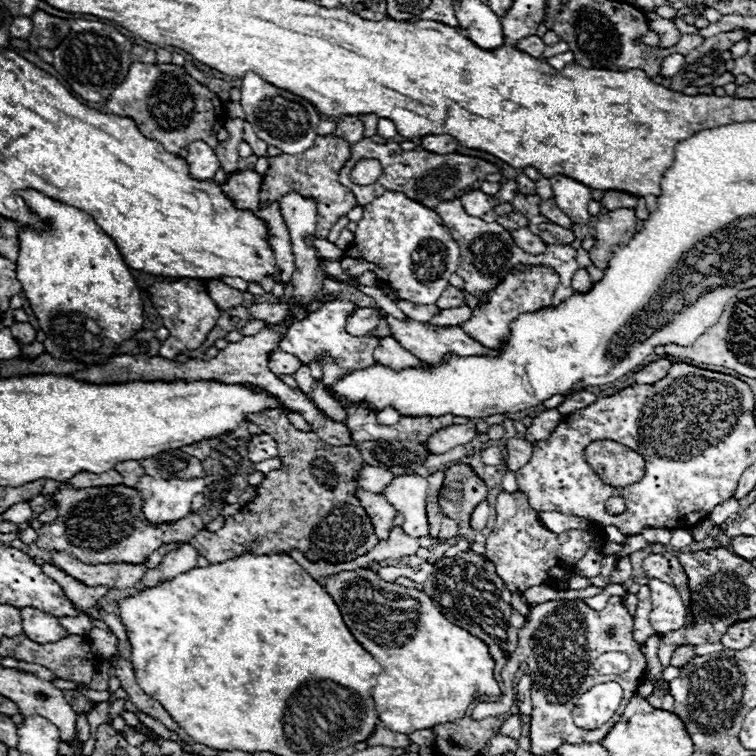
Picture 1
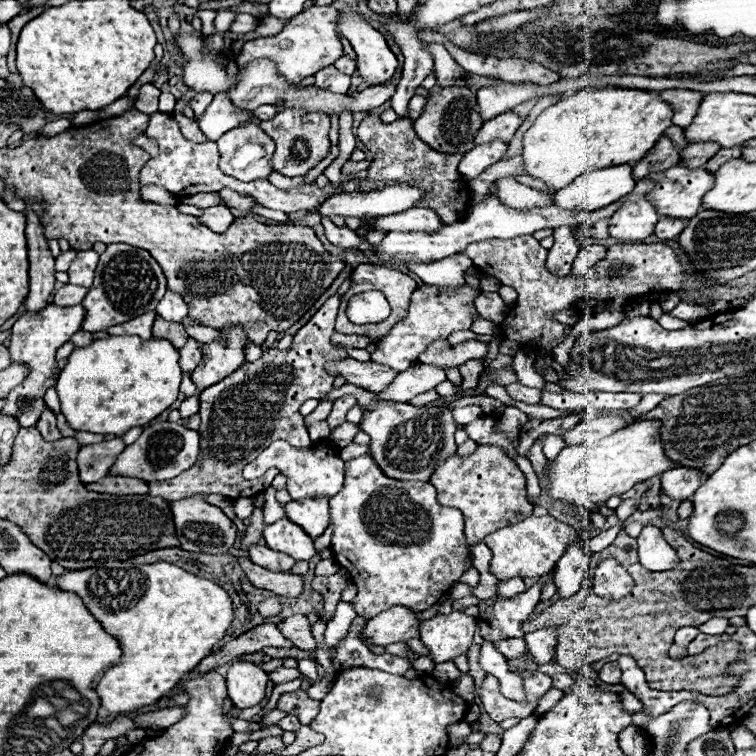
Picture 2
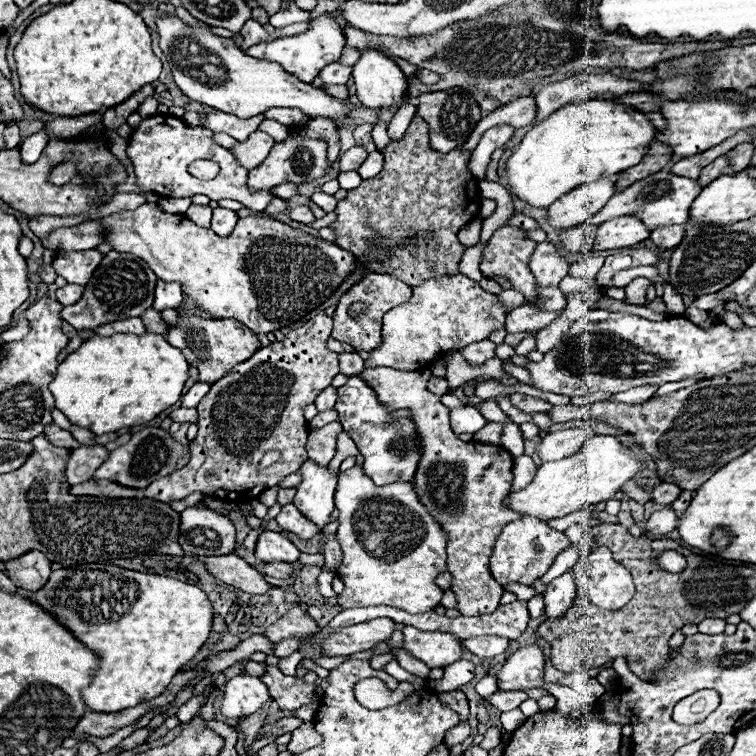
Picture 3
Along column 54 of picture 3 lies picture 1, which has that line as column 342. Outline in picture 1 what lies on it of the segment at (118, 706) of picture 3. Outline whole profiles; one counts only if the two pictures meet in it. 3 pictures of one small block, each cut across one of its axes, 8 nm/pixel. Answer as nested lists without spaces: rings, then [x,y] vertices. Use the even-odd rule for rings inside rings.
[[[356,568],[350,572],[344,570],[334,576],[326,576],[324,588],[334,598],[344,624],[356,642],[362,644],[362,648],[382,666],[382,674],[378,676],[378,684],[372,688],[370,696],[376,704],[380,722],[392,732],[410,734],[414,730],[432,728],[434,724],[454,722],[464,716],[476,696],[500,694],[500,686],[492,676],[494,660],[490,658],[486,644],[476,636],[470,636],[464,628],[450,624],[424,592],[384,582],[374,570],[368,568]]]

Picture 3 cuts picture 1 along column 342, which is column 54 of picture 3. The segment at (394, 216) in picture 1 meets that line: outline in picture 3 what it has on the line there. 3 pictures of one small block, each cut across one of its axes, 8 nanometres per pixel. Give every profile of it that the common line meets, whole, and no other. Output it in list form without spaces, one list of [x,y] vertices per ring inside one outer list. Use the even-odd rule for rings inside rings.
[[[56,250],[52,266],[58,272],[58,276],[62,276],[68,284],[86,286],[94,268],[98,268],[102,258],[104,258],[104,254],[98,250],[86,250],[86,252]]]

